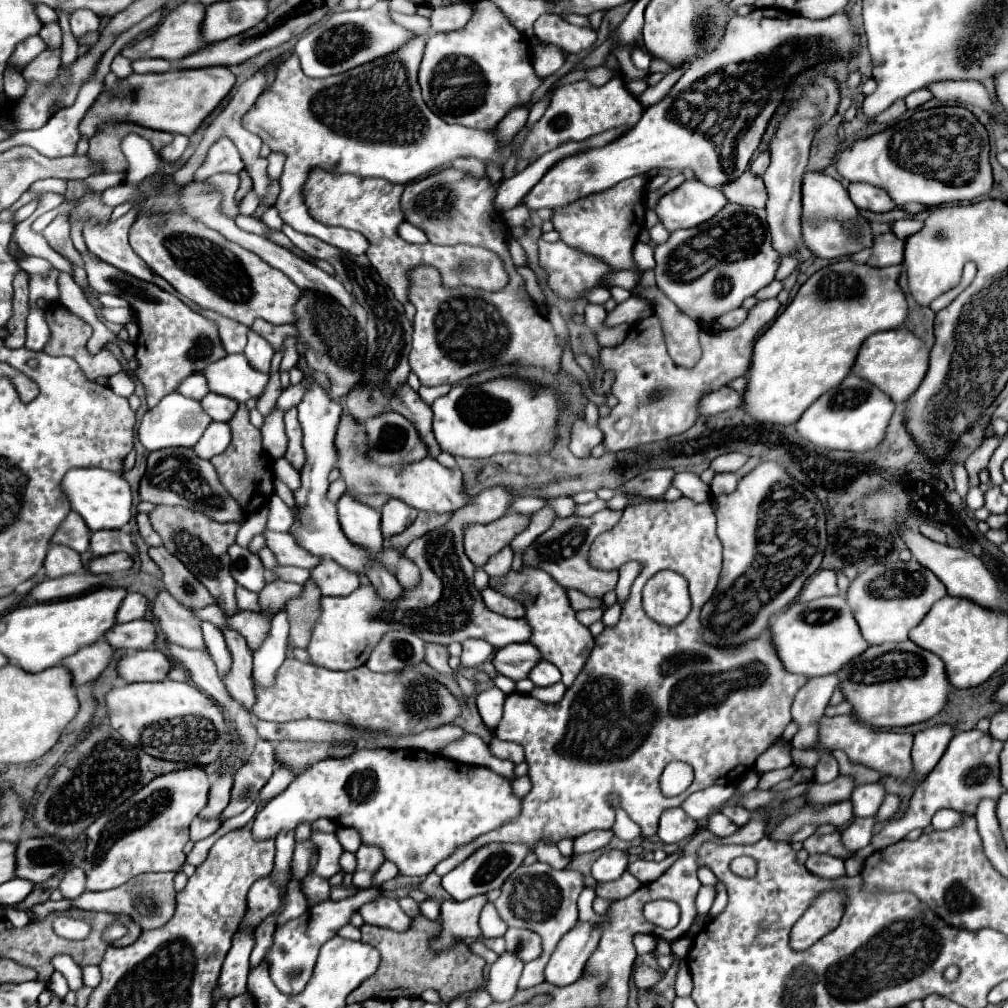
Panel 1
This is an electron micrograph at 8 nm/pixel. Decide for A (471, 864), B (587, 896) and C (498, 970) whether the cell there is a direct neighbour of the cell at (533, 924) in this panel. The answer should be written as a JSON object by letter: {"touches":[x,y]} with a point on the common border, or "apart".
{"A":{"touches":[509,875]},"B":{"touches":[576,903]},"C":{"touches":[519,977]}}

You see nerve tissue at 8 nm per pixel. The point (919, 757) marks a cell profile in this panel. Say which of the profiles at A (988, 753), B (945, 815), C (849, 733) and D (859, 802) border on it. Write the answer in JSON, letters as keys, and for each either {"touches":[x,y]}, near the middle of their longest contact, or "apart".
{"A":{"touches":[942,754]},"B":"apart","C":{"touches":[911,756]},"D":"apart"}

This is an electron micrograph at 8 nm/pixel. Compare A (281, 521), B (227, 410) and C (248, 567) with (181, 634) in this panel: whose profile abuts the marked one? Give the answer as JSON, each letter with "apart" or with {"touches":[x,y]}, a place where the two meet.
{"A":"apart","B":"apart","C":"apart"}

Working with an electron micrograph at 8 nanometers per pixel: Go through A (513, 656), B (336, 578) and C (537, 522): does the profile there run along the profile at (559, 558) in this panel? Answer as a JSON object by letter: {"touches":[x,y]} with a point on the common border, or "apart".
{"A":"apart","B":"apart","C":{"touches":[533,540]}}

